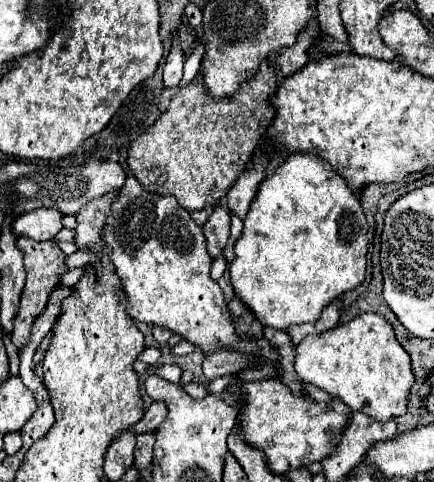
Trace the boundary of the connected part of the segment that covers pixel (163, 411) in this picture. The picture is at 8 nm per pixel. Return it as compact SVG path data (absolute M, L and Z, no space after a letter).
M152 402L152 406L146 410L144 418L136 426L132 426L132 432L138 434L144 430L156 430L164 422L166 414L168 414L168 408L164 402Z

